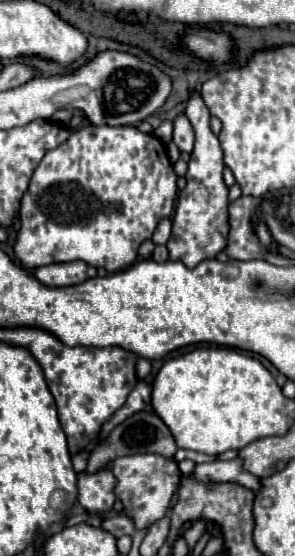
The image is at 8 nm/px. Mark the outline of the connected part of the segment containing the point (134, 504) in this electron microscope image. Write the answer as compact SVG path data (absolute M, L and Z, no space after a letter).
M138 454L138 456L124 456L110 464L114 476L118 478L116 496L124 504L124 514L130 516L136 524L136 528L148 528L160 518L166 516L168 504L180 484L182 474L178 472L178 466L164 456L158 454Z

